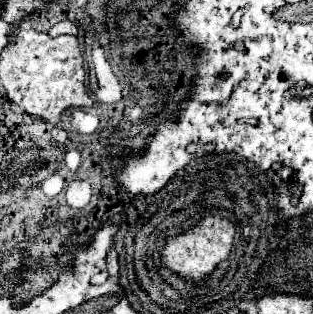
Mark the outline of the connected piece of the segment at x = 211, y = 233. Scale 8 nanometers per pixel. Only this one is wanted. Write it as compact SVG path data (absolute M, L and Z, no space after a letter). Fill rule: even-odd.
M206 215L190 231L180 233L180 235L168 239L166 247L162 249L162 261L172 271L176 271L176 273L180 273L184 277L190 277L196 283L200 283L220 261L228 259L232 243L234 243L234 235L236 235L236 229L234 229L234 225L228 219Z

